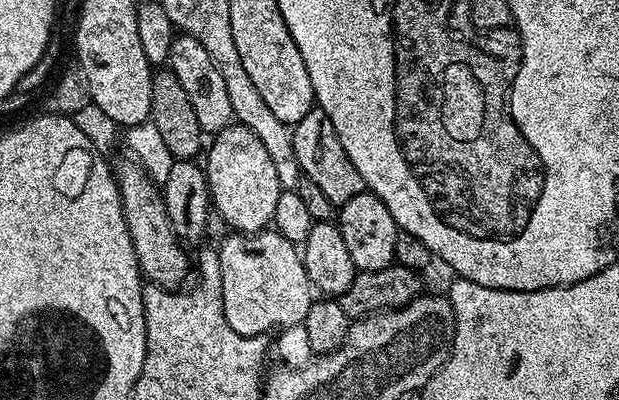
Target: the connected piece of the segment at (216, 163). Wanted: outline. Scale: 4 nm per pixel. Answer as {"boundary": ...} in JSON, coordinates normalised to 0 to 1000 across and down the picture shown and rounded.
{"boundary":[[[384,305],[346,333],[342,350],[347,353],[342,360],[339,353],[331,380],[331,428],[346,528],[368,560],[368,573],[394,585],[426,578],[443,553],[454,478],[447,423],[441,418],[428,363],[409,325]]]}

